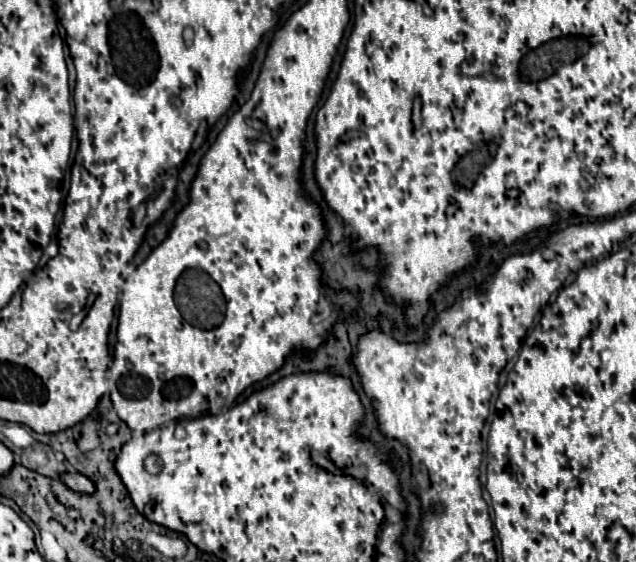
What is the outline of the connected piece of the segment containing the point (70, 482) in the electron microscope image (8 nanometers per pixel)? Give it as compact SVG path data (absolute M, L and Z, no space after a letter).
M63 473L59 479L73 491L87 493L87 495L95 493L95 483L91 479L87 479L85 475L81 475L81 473Z

